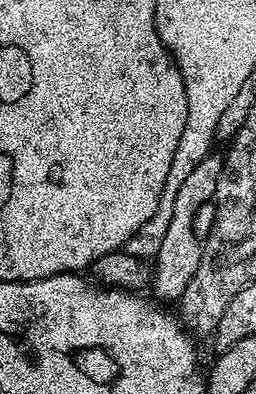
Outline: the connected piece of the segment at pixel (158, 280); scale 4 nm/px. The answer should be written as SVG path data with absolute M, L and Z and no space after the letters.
M213 151L208 154L206 159L202 159L202 163L198 163L198 167L194 167L194 171L190 171L190 176L182 183L182 188L178 190L178 195L174 195L174 215L170 215L170 224L166 226L166 235L162 239L162 247L158 247L154 258L154 272L150 282L151 292L154 294L155 300L160 303L168 303L164 301L179 302L180 297L186 291L186 287L190 287L190 279L194 279L194 271L198 271L198 263L202 263L202 244L201 234L196 234L196 216L200 213L200 208L204 204L211 202L216 196L216 188L220 182L220 176L224 170L224 157L219 152Z

